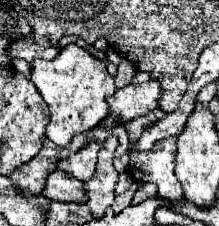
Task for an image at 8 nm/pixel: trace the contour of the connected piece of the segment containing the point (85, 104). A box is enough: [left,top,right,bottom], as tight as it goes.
[30,43,116,147]

